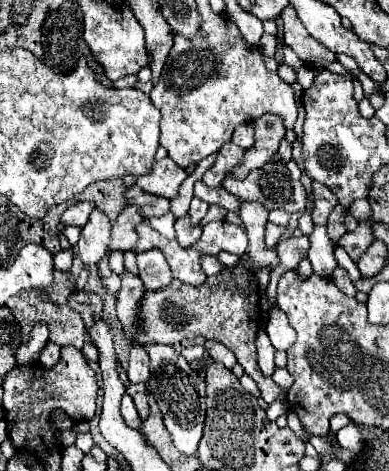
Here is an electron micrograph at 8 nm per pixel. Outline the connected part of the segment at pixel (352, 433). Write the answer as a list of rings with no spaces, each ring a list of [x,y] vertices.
[[[352,422],[338,432],[338,442],[340,442],[342,448],[346,448],[346,450],[350,450],[350,452],[360,452],[360,450],[364,448],[362,434],[360,434],[358,426],[352,424]]]

